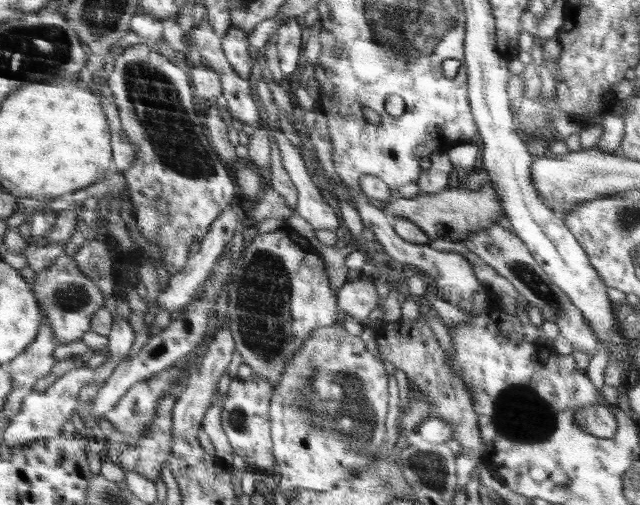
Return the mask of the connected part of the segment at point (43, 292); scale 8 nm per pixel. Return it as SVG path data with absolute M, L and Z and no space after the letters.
M64 253L62 258L56 258L54 263L42 272L36 274L33 290L40 300L44 321L50 323L57 344L70 344L80 340L81 336L91 330L91 318L98 308L104 304L102 289L76 268L64 268Z

